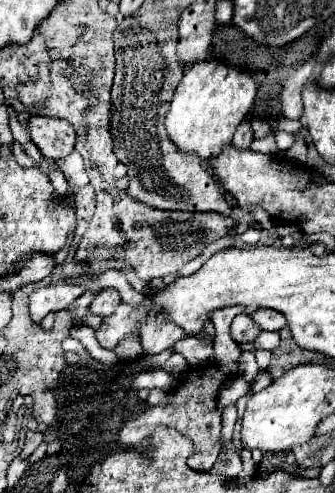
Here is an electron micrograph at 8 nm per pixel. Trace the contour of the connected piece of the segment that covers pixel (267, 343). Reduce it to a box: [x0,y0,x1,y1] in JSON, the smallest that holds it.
[254,332,280,350]

